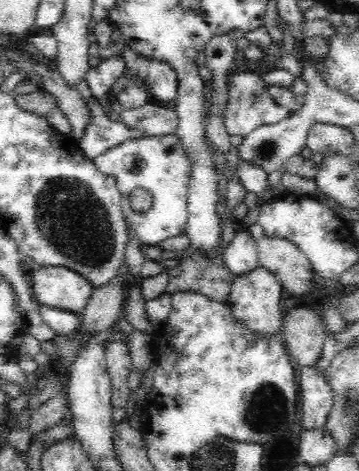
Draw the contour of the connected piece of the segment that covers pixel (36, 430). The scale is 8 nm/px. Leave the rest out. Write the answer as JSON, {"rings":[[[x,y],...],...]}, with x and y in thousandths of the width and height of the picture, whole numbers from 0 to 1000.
{"rings":[[[156,837],[150,845],[139,845],[123,862],[111,862],[84,892],[78,904],[78,921],[84,921],[84,943],[95,934],[95,926],[106,926],[111,917],[128,917],[139,909],[150,909],[156,900],[173,900],[173,887],[189,879],[189,845],[173,837]]]}

